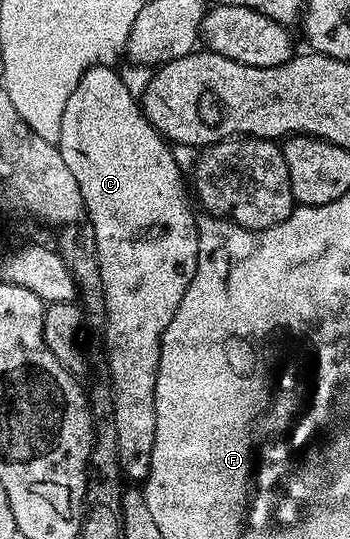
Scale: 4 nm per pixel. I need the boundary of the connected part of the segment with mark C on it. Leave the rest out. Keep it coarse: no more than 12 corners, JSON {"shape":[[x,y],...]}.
{"shape":[[92,66],[55,143],[105,293],[115,444],[144,483],[161,337],[199,264],[173,146]]}

